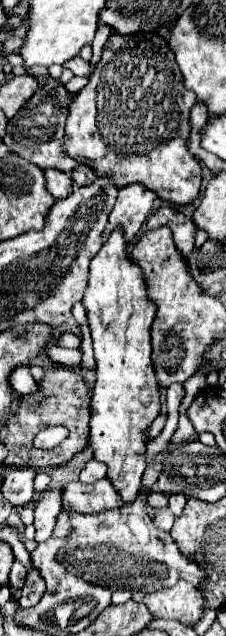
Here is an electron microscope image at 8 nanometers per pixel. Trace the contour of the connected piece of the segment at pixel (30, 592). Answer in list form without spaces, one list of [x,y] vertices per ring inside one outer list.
[[[35,568],[35,570],[31,570],[27,574],[27,582],[21,588],[19,606],[21,608],[31,608],[31,606],[35,606],[41,600],[43,594],[45,594],[45,582],[43,582],[41,574],[37,574],[37,568]]]

